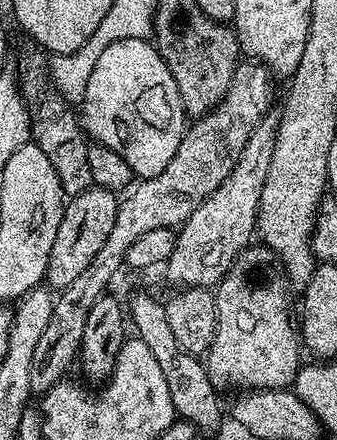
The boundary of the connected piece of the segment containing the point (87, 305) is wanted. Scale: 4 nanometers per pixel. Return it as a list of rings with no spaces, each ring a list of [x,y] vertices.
[[[256,61],[238,62],[224,99],[186,128],[175,157],[163,169],[163,173],[140,180],[137,187],[135,185],[132,188],[133,193],[118,204],[115,226],[106,244],[99,249],[87,269],[83,269],[71,281],[71,285],[62,288],[54,300],[51,320],[39,337],[31,365],[30,384],[33,395],[50,391],[69,373],[68,369],[72,361],[74,364],[81,349],[87,316],[99,296],[108,290],[107,285],[119,269],[124,268],[127,250],[131,249],[131,245],[154,229],[175,229],[181,226],[230,175],[255,131],[255,126],[274,106],[273,82],[274,76],[265,64]]]

